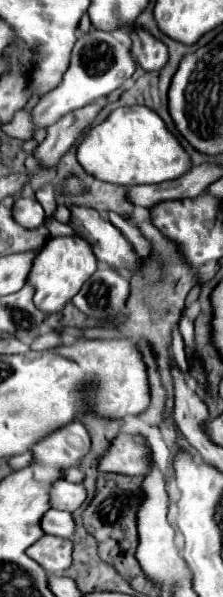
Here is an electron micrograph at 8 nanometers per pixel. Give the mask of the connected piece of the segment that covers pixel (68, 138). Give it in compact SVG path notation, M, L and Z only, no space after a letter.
M90 104L62 116L54 126L48 128L46 140L32 152L42 168L58 168L62 156L76 144L86 126L90 126L100 112L100 104Z

